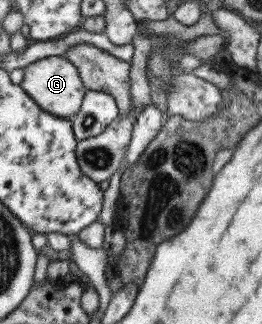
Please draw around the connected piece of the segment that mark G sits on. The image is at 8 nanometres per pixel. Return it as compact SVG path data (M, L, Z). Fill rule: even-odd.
M63 56L43 57L26 65L19 86L42 111L58 118L74 116L85 94L77 69Z

